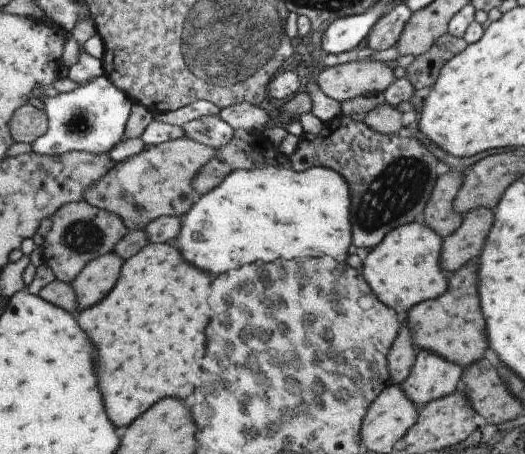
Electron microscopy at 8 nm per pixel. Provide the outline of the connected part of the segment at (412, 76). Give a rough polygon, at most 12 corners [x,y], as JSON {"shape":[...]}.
{"shape":[[443,33],[406,69],[407,80],[432,88],[441,67],[465,50]]}

